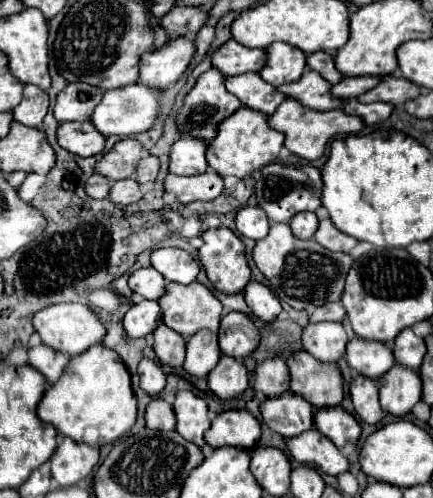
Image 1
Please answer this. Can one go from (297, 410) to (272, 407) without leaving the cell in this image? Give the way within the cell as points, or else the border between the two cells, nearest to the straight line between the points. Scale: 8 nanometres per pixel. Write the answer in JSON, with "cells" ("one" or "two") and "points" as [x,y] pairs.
{"cells":"one","points":[[289,404]]}

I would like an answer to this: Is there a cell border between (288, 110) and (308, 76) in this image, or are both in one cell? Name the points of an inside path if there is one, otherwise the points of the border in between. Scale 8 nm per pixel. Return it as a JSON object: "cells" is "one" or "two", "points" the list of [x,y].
{"cells":"two","points":[[285,98],[296,100],[296,103],[299,103],[300,107],[308,108],[310,111],[327,111],[334,109],[342,109]]}

